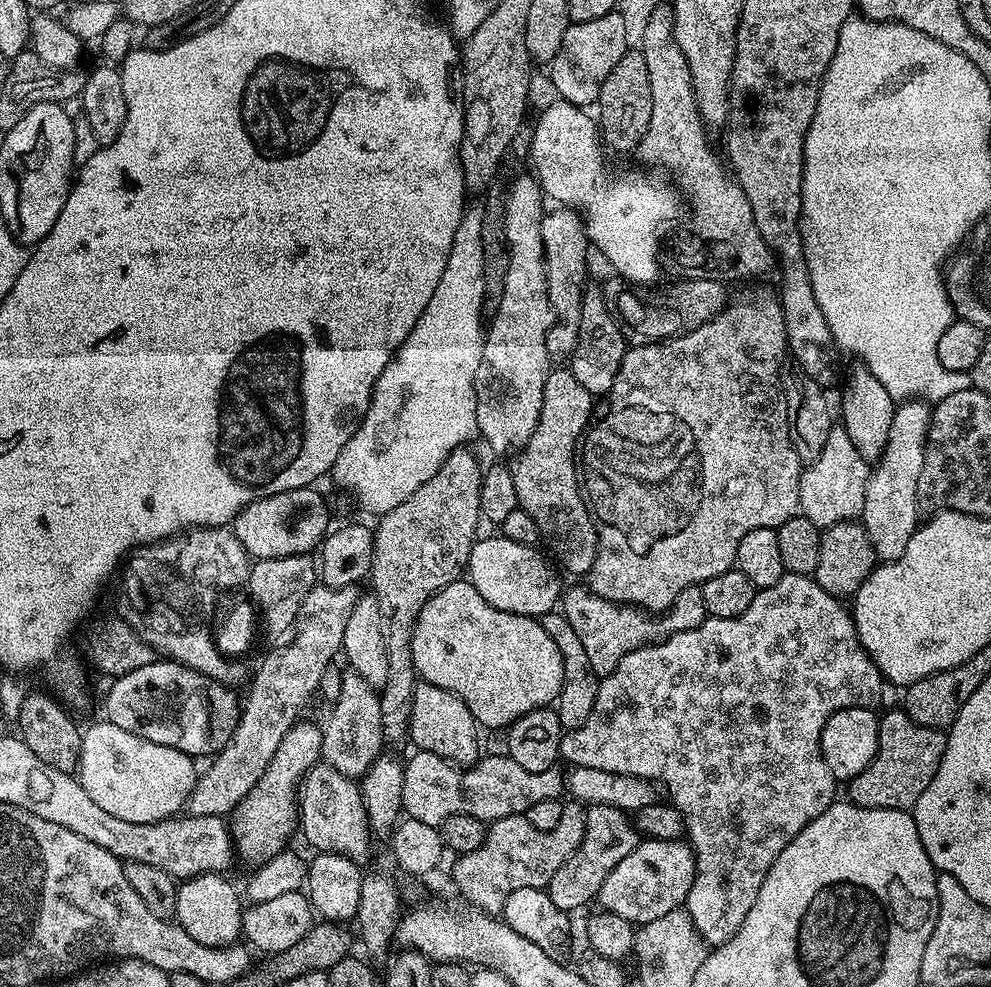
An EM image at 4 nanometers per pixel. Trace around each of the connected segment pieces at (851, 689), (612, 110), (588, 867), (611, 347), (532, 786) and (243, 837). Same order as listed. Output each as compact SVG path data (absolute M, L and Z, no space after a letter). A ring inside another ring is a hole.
M785 572L782 578L778 578L778 582L774 582L774 586L757 591L746 614L738 614L738 618L709 618L694 630L674 634L668 640L623 653L617 659L620 661L616 664L616 672L601 679L598 698L594 698L594 710L590 710L590 718L586 718L582 726L565 731L564 740L560 743L561 757L565 761L568 759L569 765L606 770L614 774L630 774L651 780L657 785L664 784L668 791L667 799L684 816L686 840L692 845L692 853L696 856L696 873L686 901L686 911L705 945L722 945L738 931L746 914L750 914L750 906L754 906L754 898L758 898L758 890L762 890L762 882L778 854L782 854L788 843L837 799L838 781L830 774L830 766L826 766L820 749L822 729L826 722L843 708L876 710L881 707L880 692L886 681L875 660L860 644L849 609L840 604L843 603L822 590L822 586L818 586L812 576Z
M629 50L622 58L618 58L618 66L610 70L606 82L602 82L602 90L598 101L600 116L598 115L598 131L602 137L603 143L608 144L616 152L628 152L639 149L642 138L650 126L650 74L646 71L646 58L639 50Z
M605 804L591 805L586 811L586 834L582 834L582 842L578 850L566 862L562 862L562 867L558 869L558 874L550 878L546 889L550 902L558 906L558 910L575 914L579 908L584 908L588 903L595 901L602 890L602 882L610 878L614 866L626 858L636 849L642 837L636 831L635 823L630 822L629 817L614 806Z
M585 287L582 298L582 314L578 322L578 342L570 357L570 371L593 398L603 398L614 386L614 378L622 366L622 358L626 351L624 344L626 332L610 311L609 301L598 289Z
M419 749L414 752L414 756L408 761L405 761L404 764L404 772L403 772L403 786L402 786L402 800L403 813L412 820L425 822L427 825L434 825L439 827L446 818L453 816L454 814L467 814L470 817L478 818L479 820L485 822L491 822L494 820L501 820L504 817L510 817L515 815L523 815L528 809L534 807L538 802L542 802L544 800L555 800L559 799L566 788L566 776L562 771L560 772L559 767L553 766L551 768L546 769L544 772L529 772L522 768L522 766L518 765L518 762L514 761L514 759L510 759L507 754L500 754L500 756L490 756L487 758L483 757L478 760L475 765L471 765L466 769L459 768L457 765L453 765L449 763L448 760L444 760L440 755L434 754L432 751L426 751L424 749Z
M303 722L293 724L292 729L282 738L282 746L274 750L274 758L270 758L270 764L256 782L250 791L246 794L236 808L230 813L230 831L234 841L235 851L251 866L264 865L279 852L285 851L289 847L288 839L295 833L298 828L298 793L300 785L304 783L304 776L316 764L321 763L322 757L322 738L324 737L323 727L307 728Z

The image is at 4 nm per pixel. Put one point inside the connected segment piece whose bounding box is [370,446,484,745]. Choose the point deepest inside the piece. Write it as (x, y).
(421, 547)

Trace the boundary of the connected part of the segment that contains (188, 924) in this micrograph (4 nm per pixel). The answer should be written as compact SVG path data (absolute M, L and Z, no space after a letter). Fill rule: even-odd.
M205 874L202 876L193 876L181 883L176 889L176 914L175 923L179 924L182 930L186 930L186 934L190 934L190 938L194 938L197 942L202 942L202 946L210 946L211 948L227 948L229 944L235 944L241 939L242 929L244 927L244 913L242 911L241 893L236 893L236 888L230 881L224 880L220 874Z

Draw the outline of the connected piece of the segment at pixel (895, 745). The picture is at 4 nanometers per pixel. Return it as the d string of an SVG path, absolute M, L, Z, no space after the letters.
M888 710L883 714L885 716L879 717L878 750L874 754L870 766L866 766L866 770L862 770L862 774L847 781L847 799L863 808L911 810L916 807L918 798L922 798L922 790L926 790L926 786L930 786L930 778L934 778L934 774L942 762L942 754L946 750L948 737L941 729L927 728L914 722L914 718L910 718L908 713L903 710Z

